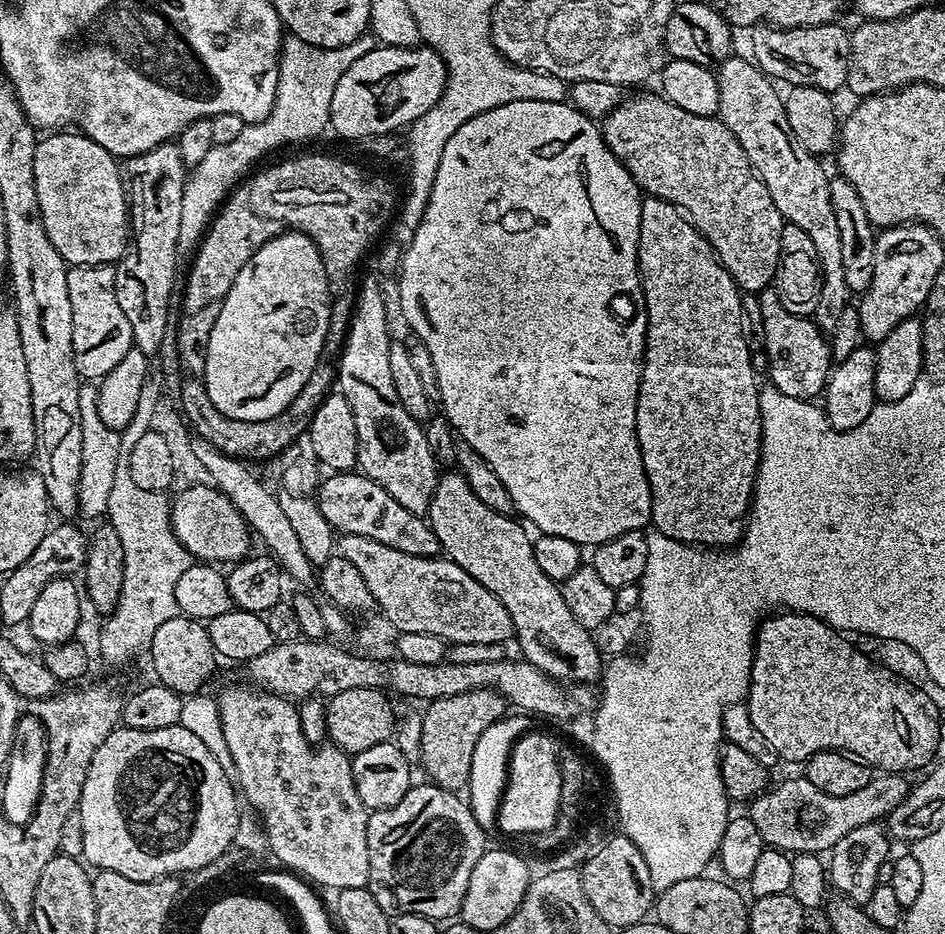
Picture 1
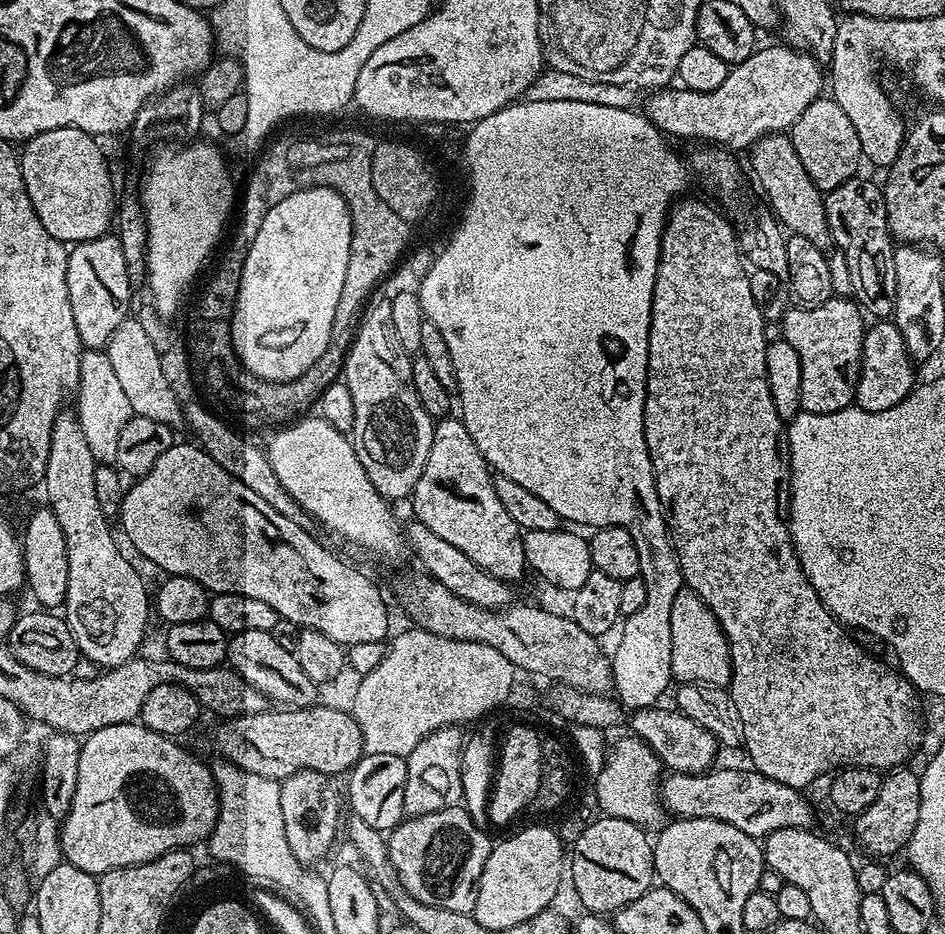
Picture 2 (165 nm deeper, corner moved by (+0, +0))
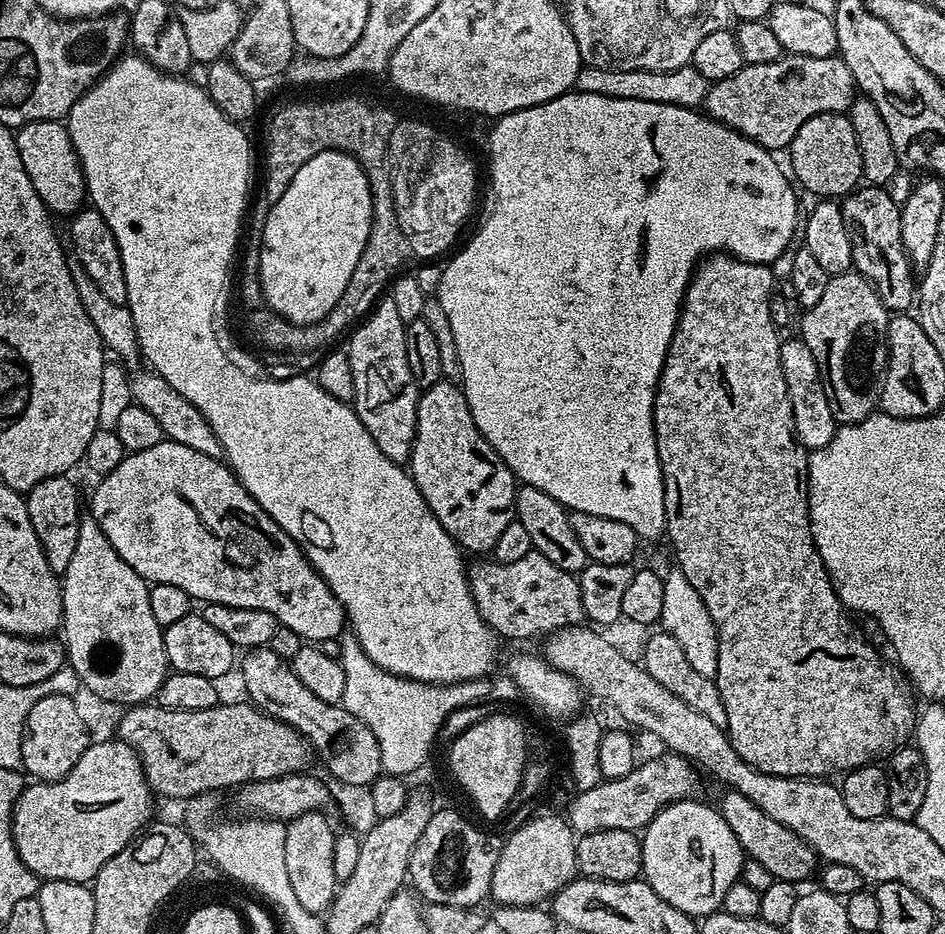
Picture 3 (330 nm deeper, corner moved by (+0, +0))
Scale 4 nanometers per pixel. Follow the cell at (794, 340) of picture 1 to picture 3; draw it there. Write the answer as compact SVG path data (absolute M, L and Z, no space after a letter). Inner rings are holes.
M843 272L829 276L826 291L814 306L803 309L798 320L798 336L814 354L814 360L820 371L826 398L837 425L857 424L873 415L880 403L880 384L878 377L883 373L888 362L888 322L890 313L887 306L878 298L874 286L859 272Z

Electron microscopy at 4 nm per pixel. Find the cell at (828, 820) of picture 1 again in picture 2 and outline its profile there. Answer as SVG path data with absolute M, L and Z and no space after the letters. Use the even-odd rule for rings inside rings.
M714 768L702 773L672 772L661 781L661 801L683 819L708 818L726 822L747 836L762 840L774 830L809 828L814 810L797 788L766 778L753 768Z

